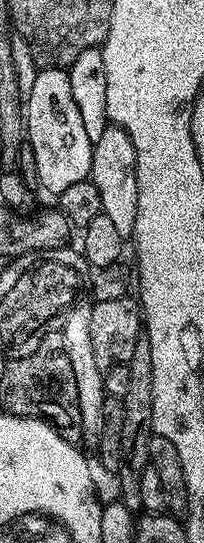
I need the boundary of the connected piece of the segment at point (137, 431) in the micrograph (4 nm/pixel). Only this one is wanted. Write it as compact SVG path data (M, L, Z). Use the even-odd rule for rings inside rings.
M145 336L137 341L135 352L129 364L130 385L127 393L123 396L124 407L123 424L121 430L121 465L117 474L119 480L120 500L134 513L142 510L142 482L143 471L149 468L150 439L153 436L154 417L154 380L152 378L150 341Z

